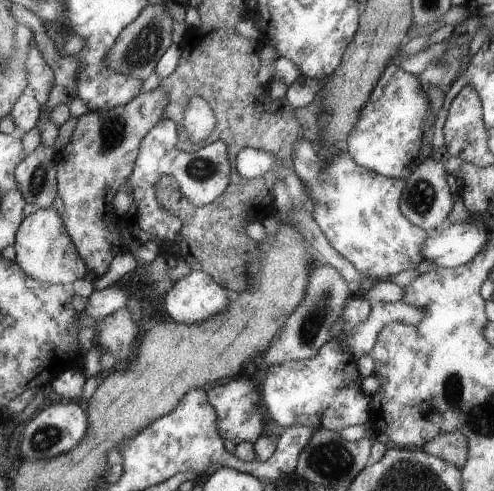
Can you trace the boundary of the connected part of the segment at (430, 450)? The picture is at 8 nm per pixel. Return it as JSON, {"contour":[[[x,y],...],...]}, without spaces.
{"contour":[[[460,431],[442,433],[428,442],[422,449],[428,454],[444,459],[447,463],[452,463],[460,470],[466,466],[469,457],[467,435]]]}

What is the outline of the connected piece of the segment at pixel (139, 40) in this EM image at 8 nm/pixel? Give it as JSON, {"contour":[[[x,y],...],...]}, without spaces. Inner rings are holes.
{"contour":[[[149,4],[139,17],[122,32],[122,36],[114,44],[111,52],[107,54],[106,64],[116,72],[136,77],[142,82],[155,72],[159,58],[172,44],[172,16],[167,7],[159,4]]]}

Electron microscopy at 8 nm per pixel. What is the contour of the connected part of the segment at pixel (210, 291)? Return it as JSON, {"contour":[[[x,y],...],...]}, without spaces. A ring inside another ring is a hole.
{"contour":[[[191,269],[182,279],[174,283],[164,294],[162,305],[164,312],[177,323],[189,325],[202,324],[214,317],[215,314],[223,313],[231,302],[230,290],[218,282],[206,271]]]}

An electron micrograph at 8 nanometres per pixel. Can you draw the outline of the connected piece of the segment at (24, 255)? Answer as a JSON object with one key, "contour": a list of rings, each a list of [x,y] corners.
{"contour":[[[54,207],[37,209],[24,218],[16,246],[16,261],[27,275],[38,282],[64,285],[86,281],[86,274],[89,272],[86,262],[78,254],[72,239],[68,236],[62,215]]]}

